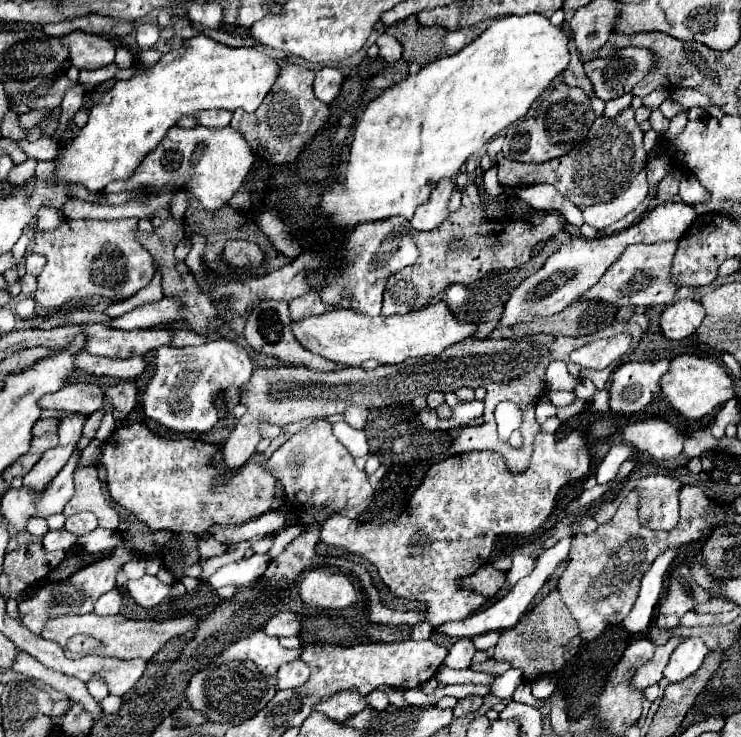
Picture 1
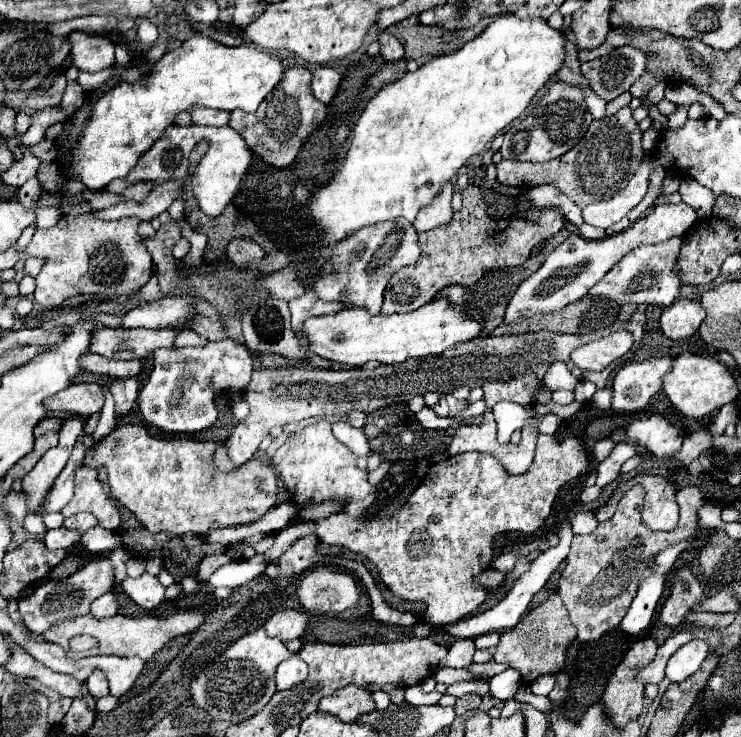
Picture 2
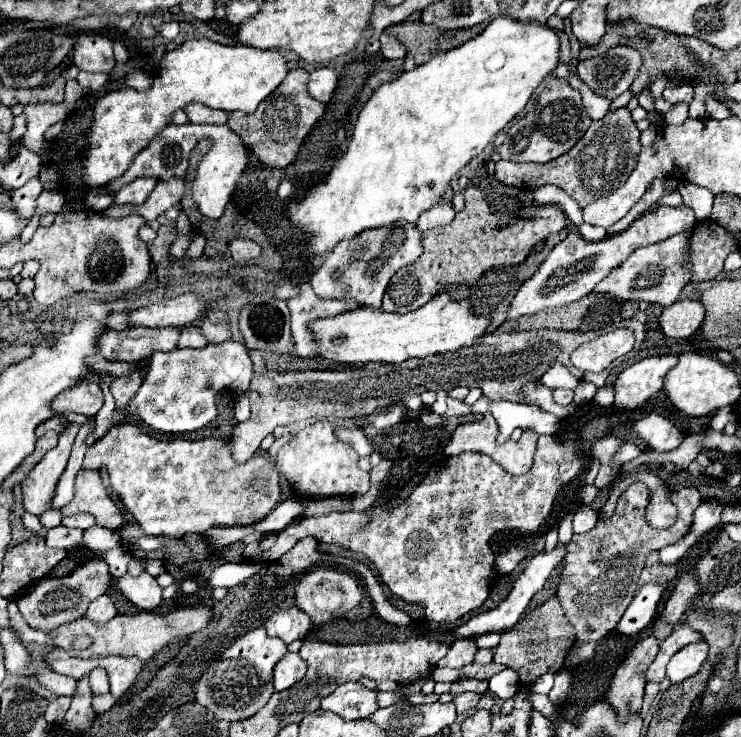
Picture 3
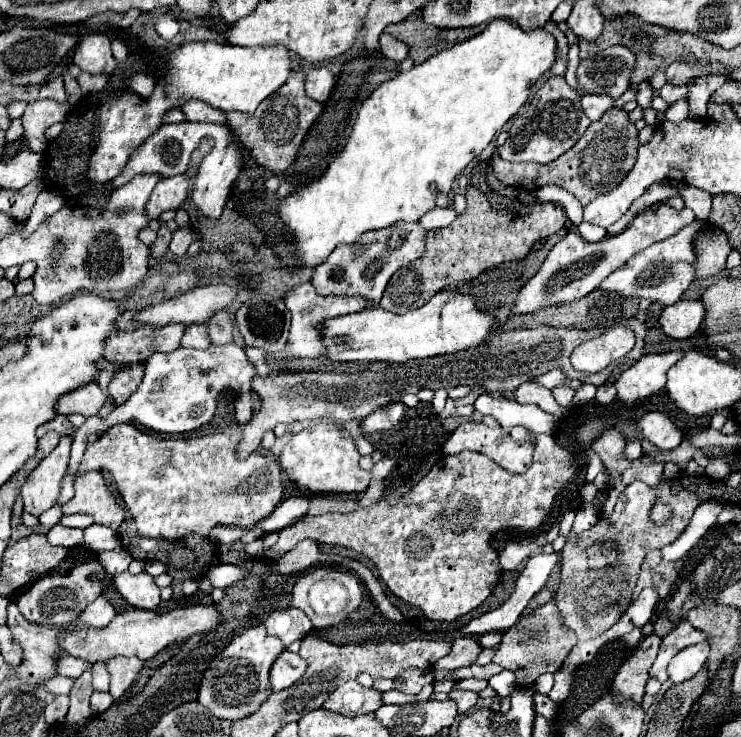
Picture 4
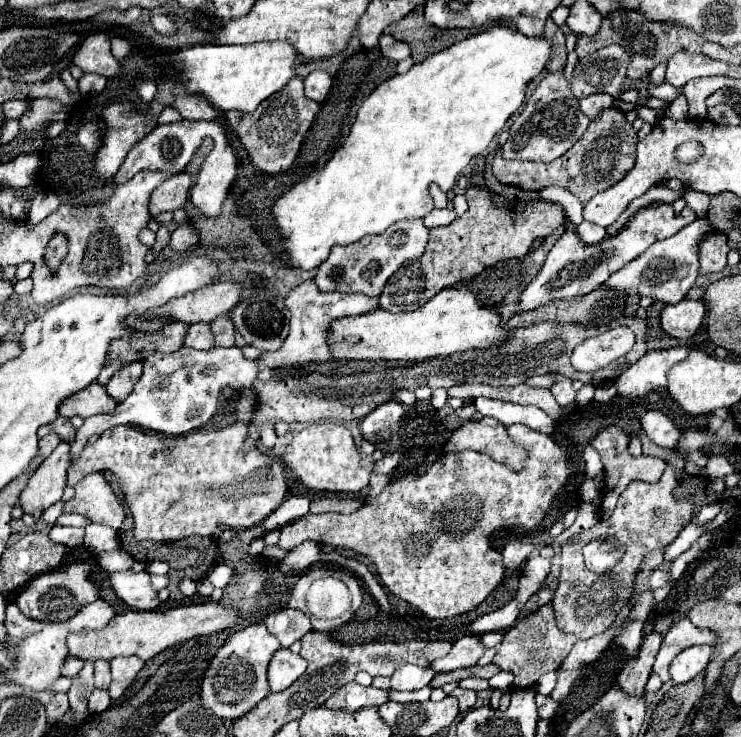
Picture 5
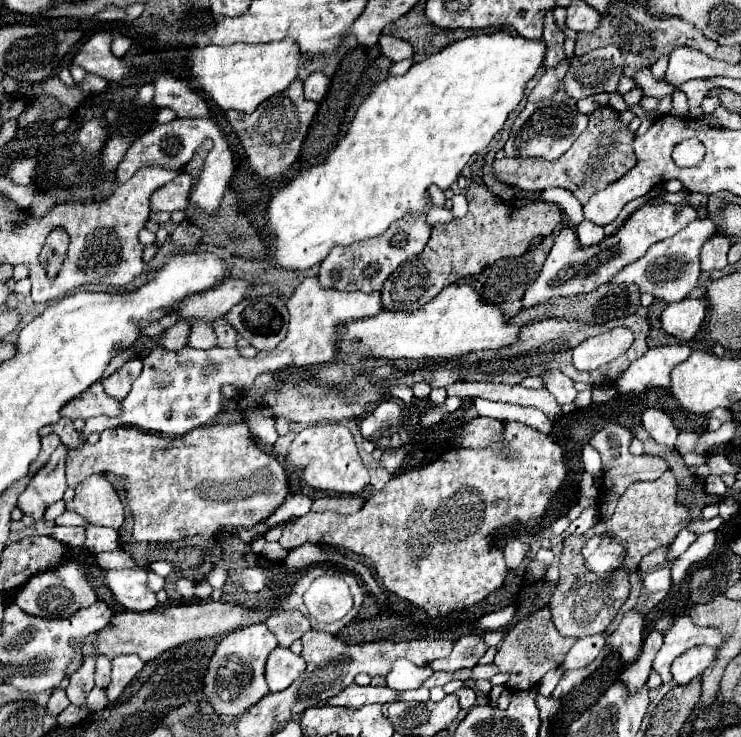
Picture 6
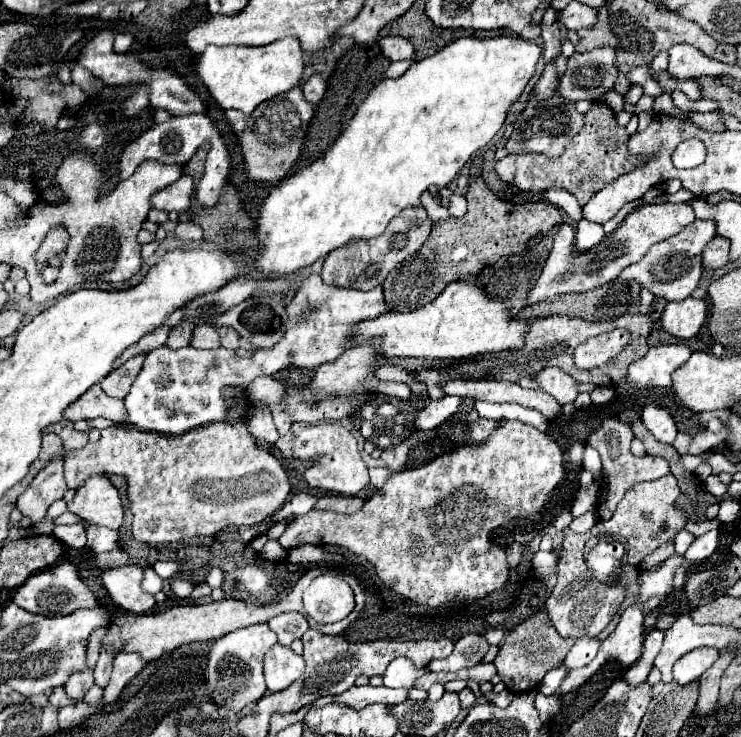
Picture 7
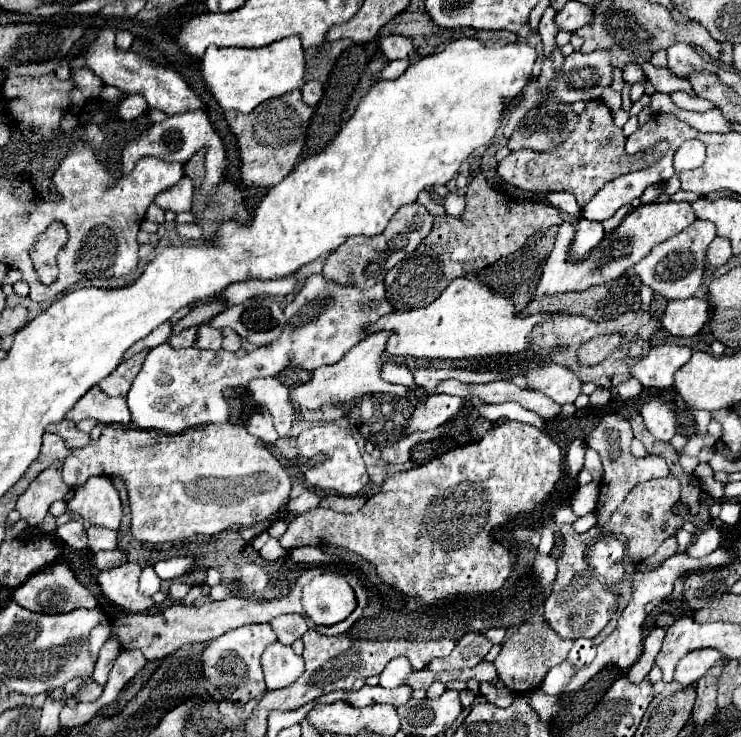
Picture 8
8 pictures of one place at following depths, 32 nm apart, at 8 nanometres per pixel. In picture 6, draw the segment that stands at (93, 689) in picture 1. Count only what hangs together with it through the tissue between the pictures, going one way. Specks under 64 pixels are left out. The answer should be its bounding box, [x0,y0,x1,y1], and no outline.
[96,656,112,688]

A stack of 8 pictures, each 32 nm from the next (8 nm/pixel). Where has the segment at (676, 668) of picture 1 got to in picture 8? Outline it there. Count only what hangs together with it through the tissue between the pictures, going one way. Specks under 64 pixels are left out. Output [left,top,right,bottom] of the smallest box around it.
[674,648,722,686]

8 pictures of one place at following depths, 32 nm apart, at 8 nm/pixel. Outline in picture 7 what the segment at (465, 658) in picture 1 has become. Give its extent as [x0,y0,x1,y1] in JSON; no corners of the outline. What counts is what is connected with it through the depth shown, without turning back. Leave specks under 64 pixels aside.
[428,634,490,672]

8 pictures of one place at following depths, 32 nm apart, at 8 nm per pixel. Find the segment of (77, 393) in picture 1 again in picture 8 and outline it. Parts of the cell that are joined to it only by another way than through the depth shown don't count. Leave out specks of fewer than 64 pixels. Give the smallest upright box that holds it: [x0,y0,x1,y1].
[66,386,132,424]

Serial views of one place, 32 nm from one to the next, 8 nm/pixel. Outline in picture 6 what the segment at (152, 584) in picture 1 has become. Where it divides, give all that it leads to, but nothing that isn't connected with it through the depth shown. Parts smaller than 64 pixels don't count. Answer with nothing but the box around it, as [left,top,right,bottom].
[106,568,158,612]

